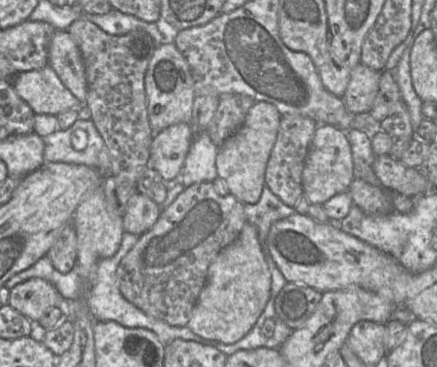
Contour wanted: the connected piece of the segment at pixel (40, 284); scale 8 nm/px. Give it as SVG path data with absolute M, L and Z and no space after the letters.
M31 278L10 290L9 305L31 322L39 321L53 307L58 307L63 297L48 281Z

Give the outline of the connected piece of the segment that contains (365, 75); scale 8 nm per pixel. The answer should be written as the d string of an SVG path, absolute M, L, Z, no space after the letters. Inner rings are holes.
M360 62L351 72L342 97L352 114L369 112L378 94L381 71L376 71Z

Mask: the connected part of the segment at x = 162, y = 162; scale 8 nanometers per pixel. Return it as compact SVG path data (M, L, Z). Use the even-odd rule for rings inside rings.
M188 123L172 125L154 135L151 144L151 166L166 183L178 180L193 141Z

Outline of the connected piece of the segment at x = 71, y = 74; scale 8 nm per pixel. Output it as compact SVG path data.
M56 30L49 46L49 66L62 84L82 103L86 103L88 83L78 45L67 30Z

